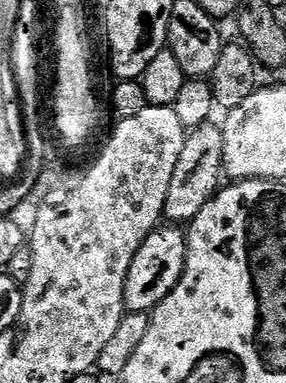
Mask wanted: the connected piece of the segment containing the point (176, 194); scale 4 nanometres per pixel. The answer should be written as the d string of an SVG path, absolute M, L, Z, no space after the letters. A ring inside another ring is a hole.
M207 122L193 128L186 136L182 154L178 157L178 164L174 168L174 177L170 177L170 190L166 192L166 205L164 206L164 219L172 225L188 225L198 213L202 213L204 206L216 196L222 186L224 175L224 132L213 122Z

